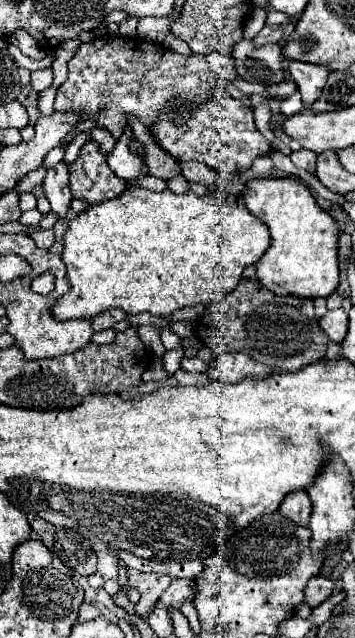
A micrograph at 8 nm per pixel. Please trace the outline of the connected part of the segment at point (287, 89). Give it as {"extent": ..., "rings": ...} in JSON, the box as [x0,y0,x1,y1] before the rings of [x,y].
{"extent":[268,79,298,99],"rings":[[[288,79],[288,81],[282,81],[282,83],[278,83],[278,85],[272,85],[272,87],[268,87],[268,93],[270,93],[270,97],[280,97],[280,99],[288,99],[294,91],[296,91],[298,87],[296,87],[296,83],[292,81],[292,79]]]}

